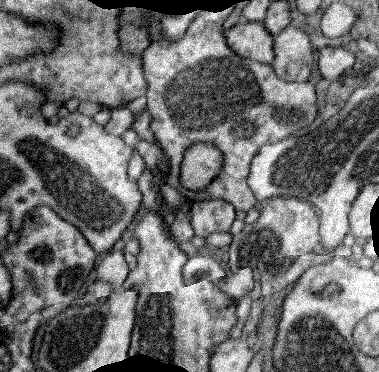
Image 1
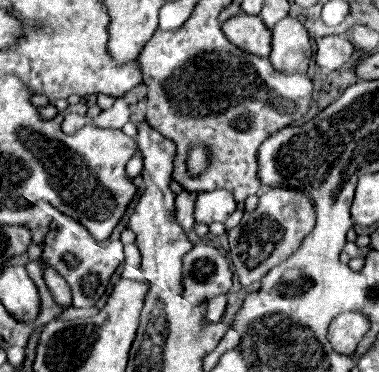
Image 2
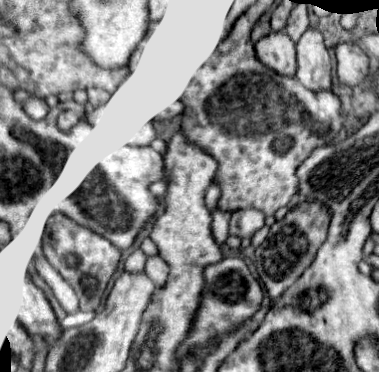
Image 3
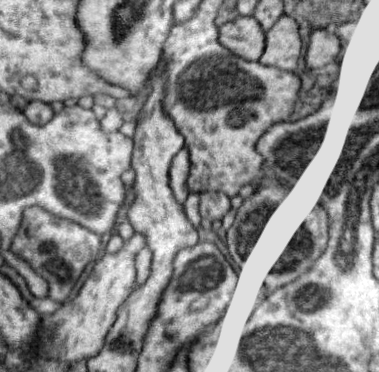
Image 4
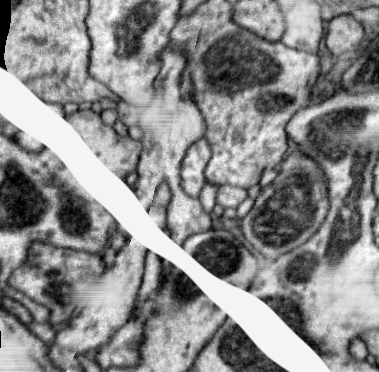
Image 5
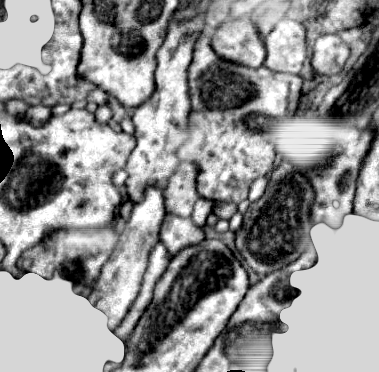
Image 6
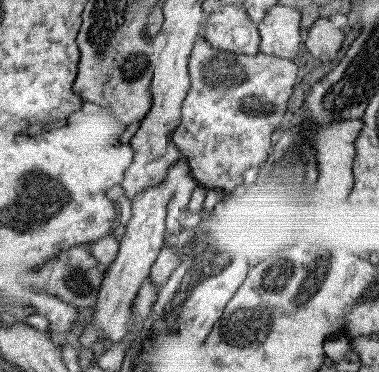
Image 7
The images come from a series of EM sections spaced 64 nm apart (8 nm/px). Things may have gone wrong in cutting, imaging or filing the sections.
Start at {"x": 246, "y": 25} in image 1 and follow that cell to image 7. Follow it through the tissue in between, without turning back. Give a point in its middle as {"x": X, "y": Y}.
{"x": 231, "y": 28}

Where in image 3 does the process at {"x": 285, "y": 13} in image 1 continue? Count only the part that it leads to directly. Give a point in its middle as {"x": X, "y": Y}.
{"x": 299, "y": 22}

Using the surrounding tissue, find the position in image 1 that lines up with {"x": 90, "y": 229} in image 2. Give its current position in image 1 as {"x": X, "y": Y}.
{"x": 89, "y": 236}

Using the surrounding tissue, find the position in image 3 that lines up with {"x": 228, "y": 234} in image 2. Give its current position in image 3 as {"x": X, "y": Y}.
{"x": 257, "y": 250}

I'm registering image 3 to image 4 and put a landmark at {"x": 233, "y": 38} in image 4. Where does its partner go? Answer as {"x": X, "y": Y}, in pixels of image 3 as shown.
{"x": 264, "y": 55}

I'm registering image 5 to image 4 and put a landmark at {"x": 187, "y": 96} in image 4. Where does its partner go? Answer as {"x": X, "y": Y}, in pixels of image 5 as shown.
{"x": 207, "y": 82}

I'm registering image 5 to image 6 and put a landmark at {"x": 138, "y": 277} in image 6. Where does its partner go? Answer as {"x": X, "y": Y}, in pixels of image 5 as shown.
{"x": 137, "y": 272}

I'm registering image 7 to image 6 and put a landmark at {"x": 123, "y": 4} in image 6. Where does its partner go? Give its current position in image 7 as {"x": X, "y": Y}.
{"x": 124, "y": 19}

